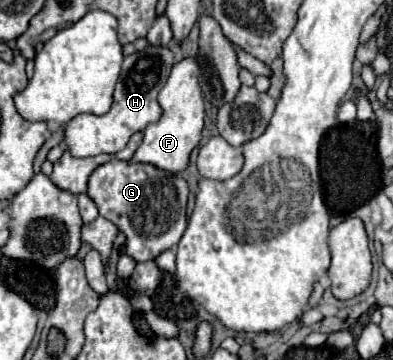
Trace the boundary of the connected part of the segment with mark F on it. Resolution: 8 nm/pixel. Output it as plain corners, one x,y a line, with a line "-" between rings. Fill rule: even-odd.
185,58
173,66
171,76
163,86
163,90
159,92
157,100
161,106
161,118
143,130
143,142
129,162
151,164
159,170
177,174
187,168
189,154
199,144
201,132
203,132
205,104
203,104
203,94
199,86
199,66
193,58

